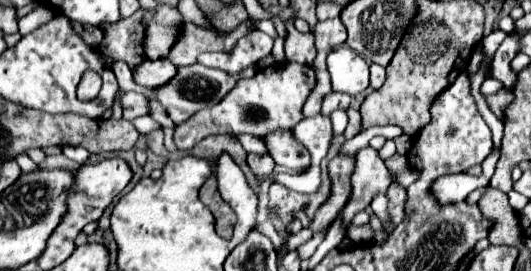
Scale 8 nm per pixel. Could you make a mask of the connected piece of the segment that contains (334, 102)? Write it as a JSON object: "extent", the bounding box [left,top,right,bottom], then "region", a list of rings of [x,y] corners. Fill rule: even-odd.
{"extent":[321,92,349,116],"region":[[[329,92],[322,101],[321,113],[326,116],[330,116],[333,110],[337,110],[337,108],[345,108],[347,110],[347,106],[349,106],[349,96],[347,94],[337,94],[337,92]]]}

